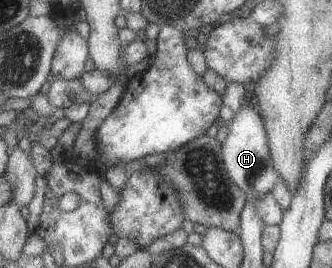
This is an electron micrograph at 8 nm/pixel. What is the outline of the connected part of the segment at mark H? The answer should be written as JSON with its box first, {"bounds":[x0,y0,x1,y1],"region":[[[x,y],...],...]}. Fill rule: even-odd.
{"bounds":[221,103,277,197],"region":[[[246,103],[242,105],[228,122],[224,123],[228,129],[227,137],[221,144],[221,157],[228,178],[247,197],[254,193],[268,193],[272,188],[277,172],[272,166],[268,152],[267,134],[260,116],[254,115],[252,107]]]}

